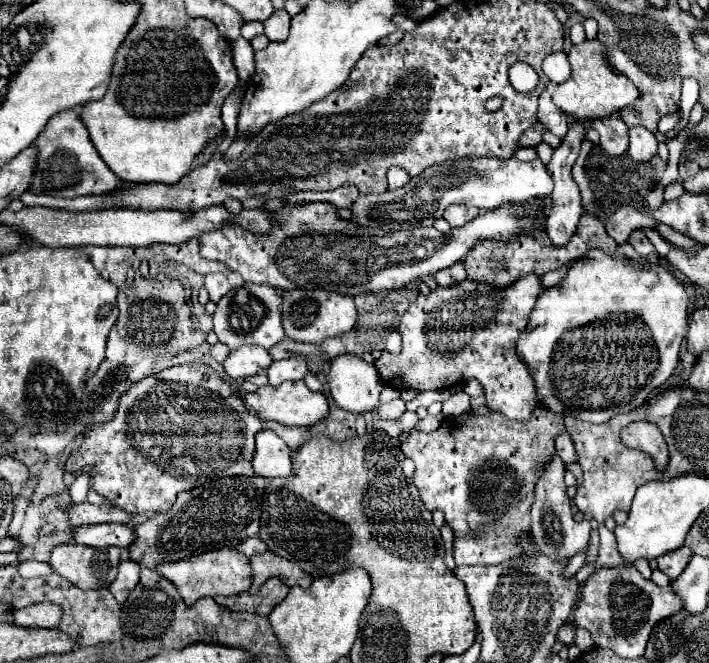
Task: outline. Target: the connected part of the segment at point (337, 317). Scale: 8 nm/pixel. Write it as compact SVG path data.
M314 289L314 291L282 291L282 327L288 339L300 343L320 343L324 339L342 335L350 331L356 323L354 297L340 295L334 291Z

